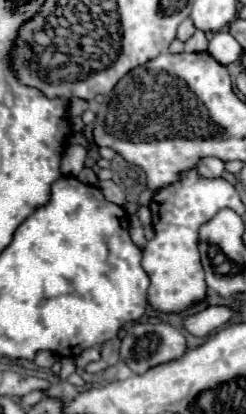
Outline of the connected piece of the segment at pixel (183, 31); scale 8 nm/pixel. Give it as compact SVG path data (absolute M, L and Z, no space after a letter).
M184 19L182 23L180 23L180 27L178 27L178 39L180 41L188 41L192 35L194 35L194 31L196 31L196 27L194 27L194 23L192 23L192 19Z

